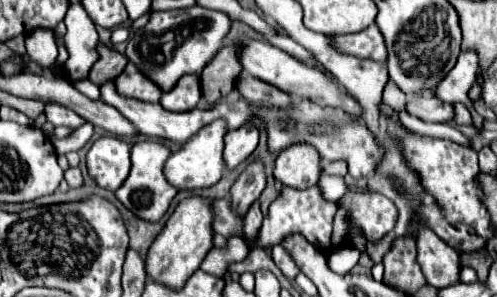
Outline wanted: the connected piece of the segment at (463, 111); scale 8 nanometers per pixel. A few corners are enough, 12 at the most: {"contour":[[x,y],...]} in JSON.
{"contour":[[456,102],[456,118],[452,124],[472,124],[470,110],[464,104]]}

